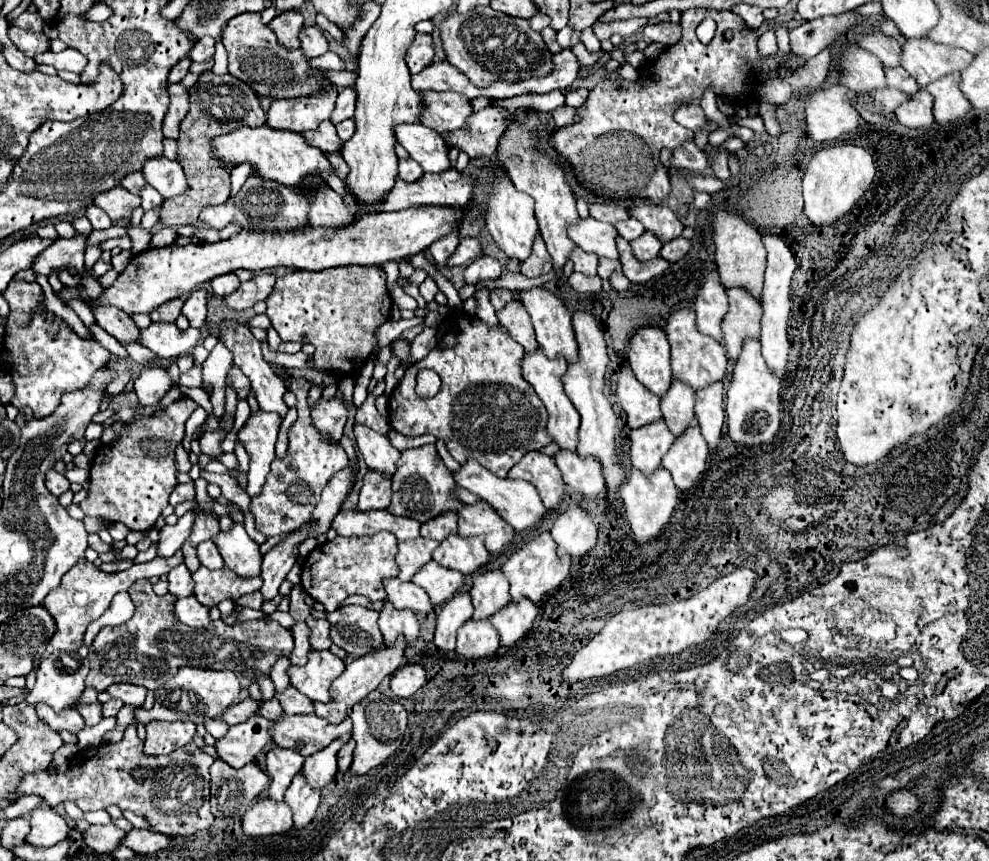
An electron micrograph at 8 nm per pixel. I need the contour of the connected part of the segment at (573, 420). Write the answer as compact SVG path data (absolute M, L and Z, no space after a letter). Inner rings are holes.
M537 348L535 352L525 352L523 360L521 360L521 374L523 378L535 388L537 396L543 400L547 412L549 412L549 422L547 422L547 432L553 438L553 442L557 442L561 448L567 450L575 450L577 448L577 432L579 432L579 412L575 410L575 406L569 402L565 390L563 390L563 374L567 370L567 362L563 362L565 358L557 356L553 360L549 360L541 348Z

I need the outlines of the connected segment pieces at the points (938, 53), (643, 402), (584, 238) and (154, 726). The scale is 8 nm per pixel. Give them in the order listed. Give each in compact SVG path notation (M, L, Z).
M905 38L901 50L901 66L917 80L919 86L927 86L951 70L965 70L973 58L973 54L961 48L937 44L929 38Z
M625 364L619 370L617 378L617 390L615 396L627 414L627 426L629 428L639 428L645 424L651 424L655 420L661 420L661 410L659 410L659 398L643 388L643 384L637 382L633 370Z
M579 218L575 224L567 228L569 238L575 242L585 252L593 252L597 256L607 256L607 258L619 258L617 256L617 246L615 246L615 236L617 230L613 224L599 222L595 218Z
M153 720L147 724L145 754L171 754L173 750L185 746L193 740L195 724L193 722L163 722Z

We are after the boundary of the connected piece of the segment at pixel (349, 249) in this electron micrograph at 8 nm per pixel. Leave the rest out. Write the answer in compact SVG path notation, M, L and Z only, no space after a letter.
M413 206L403 212L399 210L391 214L363 214L355 222L341 228L305 226L285 232L241 230L239 234L213 244L205 242L187 244L183 248L149 248L131 258L125 272L117 276L113 286L105 290L99 302L111 302L127 314L151 314L151 310L155 310L163 302L181 298L193 292L203 282L227 272L235 272L239 268L245 268L249 272L261 272L277 266L287 266L293 270L325 270L349 264L381 266L389 260L399 262L401 258L423 252L443 234L449 234L451 226L455 226L455 222L459 222L463 216L465 214L459 208Z

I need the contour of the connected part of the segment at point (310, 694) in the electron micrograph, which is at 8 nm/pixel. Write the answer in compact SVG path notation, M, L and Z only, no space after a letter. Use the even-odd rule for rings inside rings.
M309 652L305 666L289 666L289 682L307 698L315 702L329 700L329 688L339 674L343 674L345 664L335 654L327 652Z

